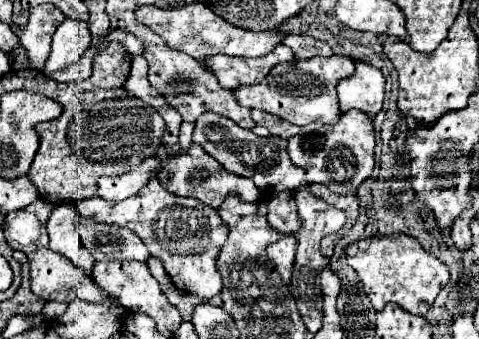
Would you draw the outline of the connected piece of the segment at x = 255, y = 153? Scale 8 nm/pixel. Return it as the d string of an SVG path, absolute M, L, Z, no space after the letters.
M205 112L195 122L193 142L199 144L207 154L211 154L219 164L223 164L233 174L251 178L263 194L275 194L281 190L297 190L305 184L305 170L295 166L287 154L287 140L277 136L255 136L251 130L245 130L213 112Z

